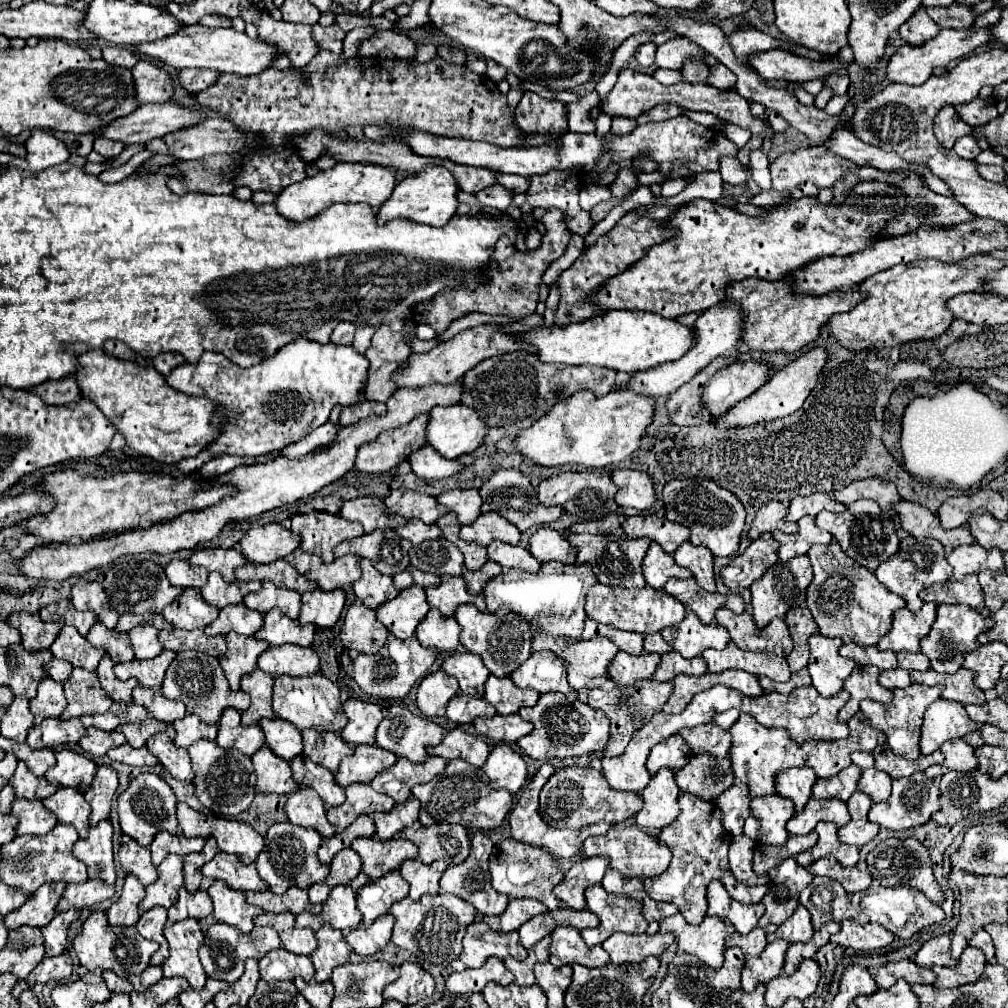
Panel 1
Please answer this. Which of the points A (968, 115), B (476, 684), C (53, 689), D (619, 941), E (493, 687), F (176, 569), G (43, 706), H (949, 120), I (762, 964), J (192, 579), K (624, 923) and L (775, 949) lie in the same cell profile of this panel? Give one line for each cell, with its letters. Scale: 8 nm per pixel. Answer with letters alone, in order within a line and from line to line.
A
B
C G
D
E
F J
H
I L
K

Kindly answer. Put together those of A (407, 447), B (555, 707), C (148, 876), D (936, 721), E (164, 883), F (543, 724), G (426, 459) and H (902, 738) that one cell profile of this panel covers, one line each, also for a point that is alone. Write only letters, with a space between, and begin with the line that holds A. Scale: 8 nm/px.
A
B F
C
D
E
G
H

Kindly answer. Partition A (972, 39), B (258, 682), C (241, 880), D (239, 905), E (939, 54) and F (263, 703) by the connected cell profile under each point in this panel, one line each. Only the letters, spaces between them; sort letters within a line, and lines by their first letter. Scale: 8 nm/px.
A E
B F
C
D

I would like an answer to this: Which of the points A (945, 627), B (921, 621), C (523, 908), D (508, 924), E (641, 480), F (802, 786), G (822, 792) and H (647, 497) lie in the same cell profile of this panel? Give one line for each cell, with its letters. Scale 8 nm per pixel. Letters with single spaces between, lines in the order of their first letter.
A
B
C D
E H
F
G

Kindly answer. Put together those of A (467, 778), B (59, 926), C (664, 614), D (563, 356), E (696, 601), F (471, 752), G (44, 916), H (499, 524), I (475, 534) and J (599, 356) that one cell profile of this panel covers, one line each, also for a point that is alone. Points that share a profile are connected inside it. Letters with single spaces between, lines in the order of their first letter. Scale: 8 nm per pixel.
A
B
C
D J
E
F
G
H I

